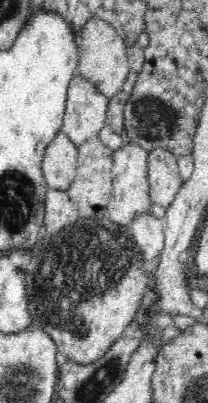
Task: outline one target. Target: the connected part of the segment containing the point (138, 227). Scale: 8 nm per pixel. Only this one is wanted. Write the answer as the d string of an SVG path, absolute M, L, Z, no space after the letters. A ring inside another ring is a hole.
M149 211L129 225L130 233L146 262L159 257L164 247L165 218L157 219Z

